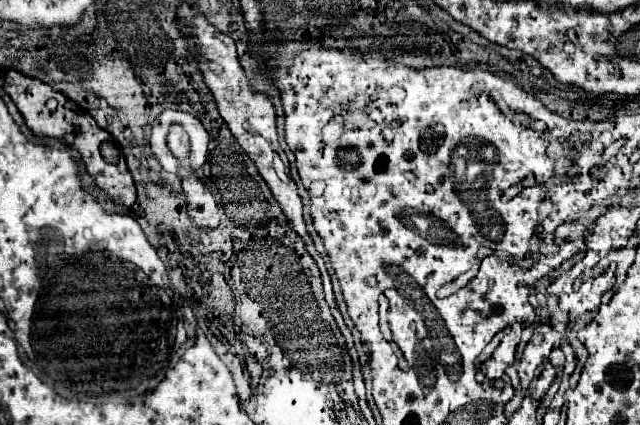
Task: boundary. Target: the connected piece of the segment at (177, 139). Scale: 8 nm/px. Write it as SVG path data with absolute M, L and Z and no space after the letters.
M174 125L170 129L170 133L168 133L168 147L170 147L170 151L180 159L180 149L186 149L186 145L188 145L188 139L186 139L184 129L180 125Z

